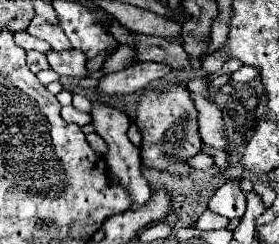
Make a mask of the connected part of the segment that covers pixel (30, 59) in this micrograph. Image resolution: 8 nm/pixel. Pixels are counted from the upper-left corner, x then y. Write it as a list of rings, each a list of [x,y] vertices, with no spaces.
[[[35,50],[27,52],[27,66],[29,66],[31,72],[39,72],[39,70],[47,70],[49,68],[45,56],[39,54],[39,52],[35,52]]]

